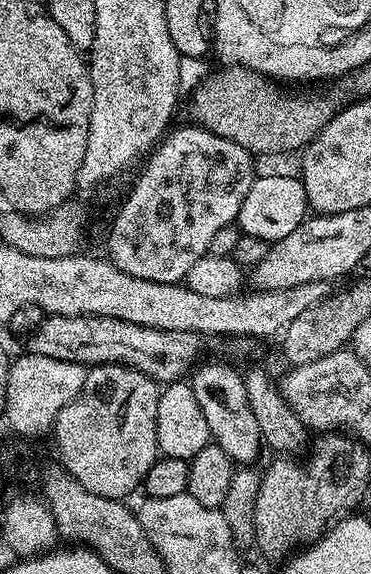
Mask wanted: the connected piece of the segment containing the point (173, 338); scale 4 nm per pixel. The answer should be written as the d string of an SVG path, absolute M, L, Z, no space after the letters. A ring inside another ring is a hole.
M52 314L43 317L42 325L27 338L30 339L27 340L25 349L29 353L52 356L52 360L68 360L87 368L127 366L139 370L159 384L185 379L199 361L200 336L195 331L144 328L140 324L128 324L124 320L108 316Z

